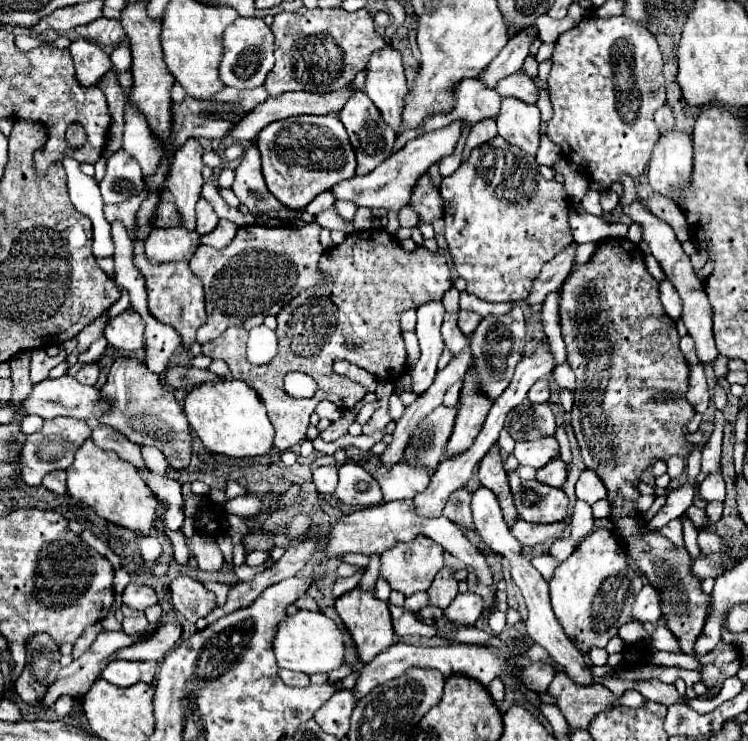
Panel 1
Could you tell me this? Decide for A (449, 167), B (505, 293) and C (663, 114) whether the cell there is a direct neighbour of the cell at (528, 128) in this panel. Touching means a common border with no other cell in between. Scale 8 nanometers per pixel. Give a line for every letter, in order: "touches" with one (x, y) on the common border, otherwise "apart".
A: apart
B: touches (516, 146)
C: apart

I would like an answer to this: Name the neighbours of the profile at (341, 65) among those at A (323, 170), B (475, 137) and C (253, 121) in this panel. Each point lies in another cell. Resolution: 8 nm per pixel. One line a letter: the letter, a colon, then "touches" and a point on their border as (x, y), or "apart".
A: apart
B: apart
C: touches (306, 91)

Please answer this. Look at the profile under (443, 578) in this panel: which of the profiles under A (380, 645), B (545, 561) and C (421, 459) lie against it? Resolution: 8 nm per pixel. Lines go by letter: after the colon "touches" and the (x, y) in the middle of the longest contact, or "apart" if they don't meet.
A: apart
B: apart
C: apart

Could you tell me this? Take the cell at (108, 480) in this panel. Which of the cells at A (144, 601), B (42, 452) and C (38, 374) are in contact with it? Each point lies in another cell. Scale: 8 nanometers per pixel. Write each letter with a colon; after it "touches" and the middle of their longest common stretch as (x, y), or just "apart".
A: apart
B: touches (77, 451)
C: apart

